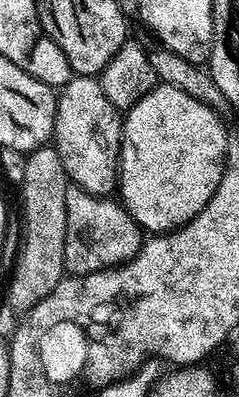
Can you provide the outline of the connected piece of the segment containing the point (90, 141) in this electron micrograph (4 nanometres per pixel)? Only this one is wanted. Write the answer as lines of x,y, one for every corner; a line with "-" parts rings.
73,75
56,98
54,148
62,159
69,182
95,197
115,194
120,180
122,113
106,99
96,77

